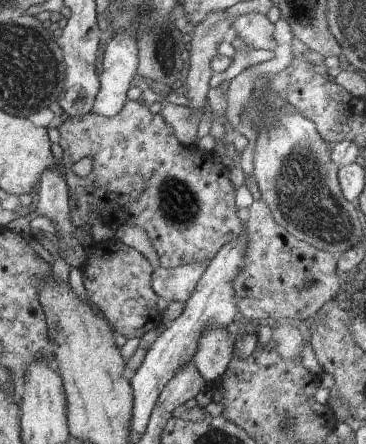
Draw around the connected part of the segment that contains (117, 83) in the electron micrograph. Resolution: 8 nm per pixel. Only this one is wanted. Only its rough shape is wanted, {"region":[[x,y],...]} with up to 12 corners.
{"region":[[128,33],[107,39],[100,89],[91,113],[124,109],[138,69]]}

